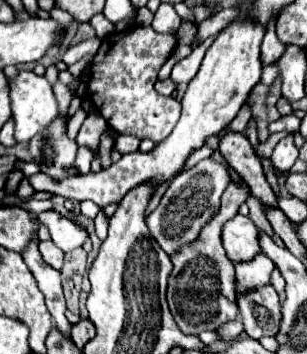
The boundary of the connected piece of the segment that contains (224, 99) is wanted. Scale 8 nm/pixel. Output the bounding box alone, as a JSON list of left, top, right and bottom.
[30,20,264,208]

